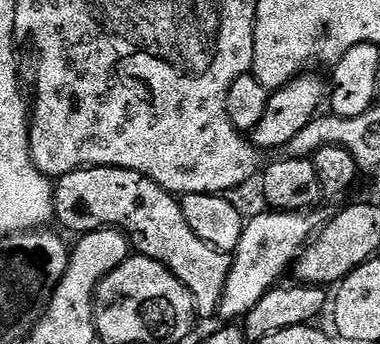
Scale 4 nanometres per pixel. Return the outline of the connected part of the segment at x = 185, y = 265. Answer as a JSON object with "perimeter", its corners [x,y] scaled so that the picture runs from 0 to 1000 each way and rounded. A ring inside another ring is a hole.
{"perimeter":[[[255,480],[229,491],[197,491],[145,529],[142,631],[200,683],[242,677],[253,666],[313,666],[337,692],[345,721],[371,747],[392,747],[421,759],[455,799],[495,837],[516,884],[518,924],[568,922],[584,881],[584,846],[595,846],[595,811],[611,785],[613,738],[566,724],[553,706],[521,695],[511,672],[500,672],[500,648],[479,625],[474,584],[442,552],[426,547],[405,520],[339,491],[303,491],[276,480]]]}

